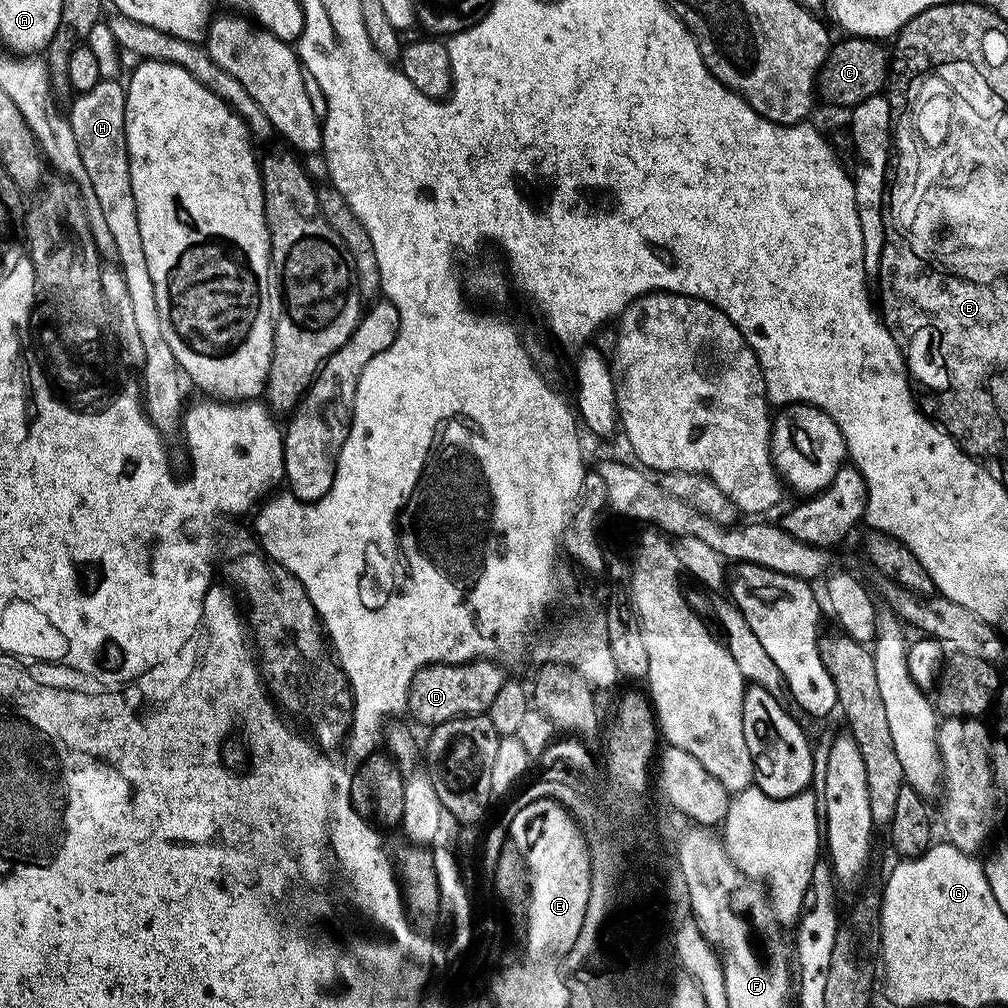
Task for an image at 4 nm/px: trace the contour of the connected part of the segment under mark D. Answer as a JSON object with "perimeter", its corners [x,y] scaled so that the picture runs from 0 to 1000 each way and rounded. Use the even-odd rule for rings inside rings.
{"perimeter":[[[470,655],[466,659],[429,659],[426,663],[420,663],[411,673],[411,677],[405,680],[405,706],[417,718],[433,724],[436,718],[455,716],[460,710],[475,712],[476,709],[487,707],[490,700],[490,692],[498,686],[502,674],[495,658],[487,655]]]}

